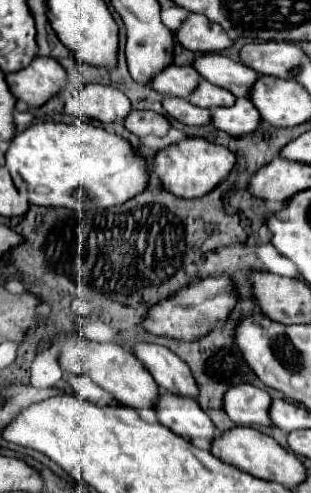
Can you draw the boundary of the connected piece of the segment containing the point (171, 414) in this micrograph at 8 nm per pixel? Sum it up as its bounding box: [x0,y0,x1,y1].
[154,389,216,443]

